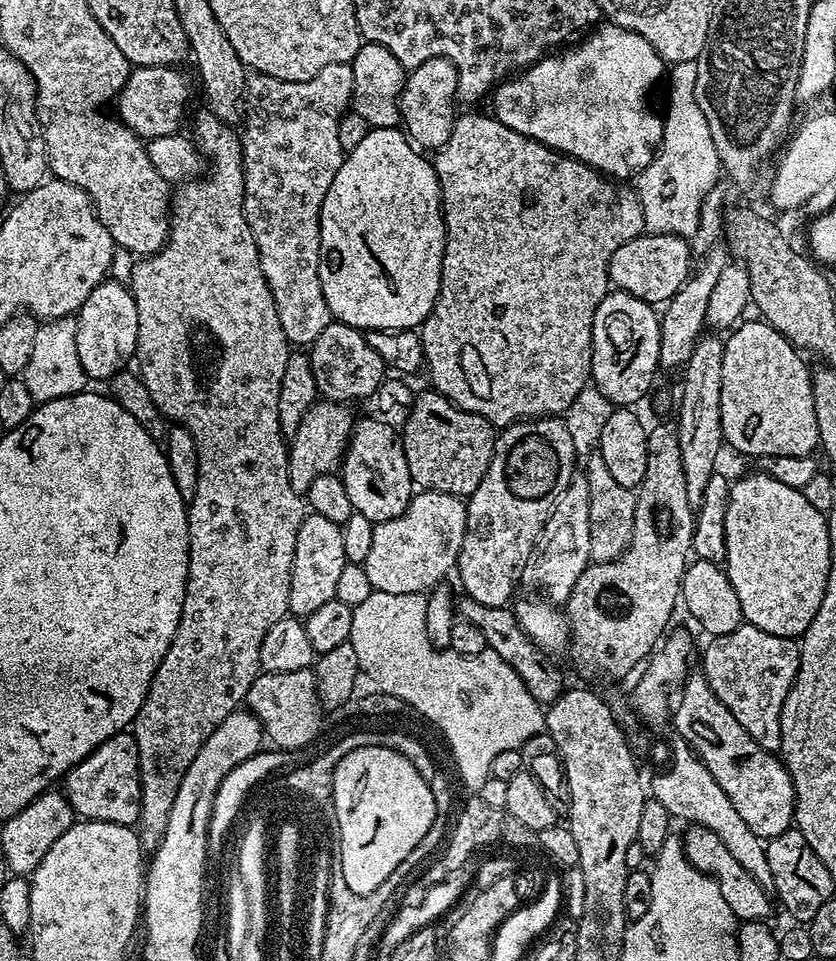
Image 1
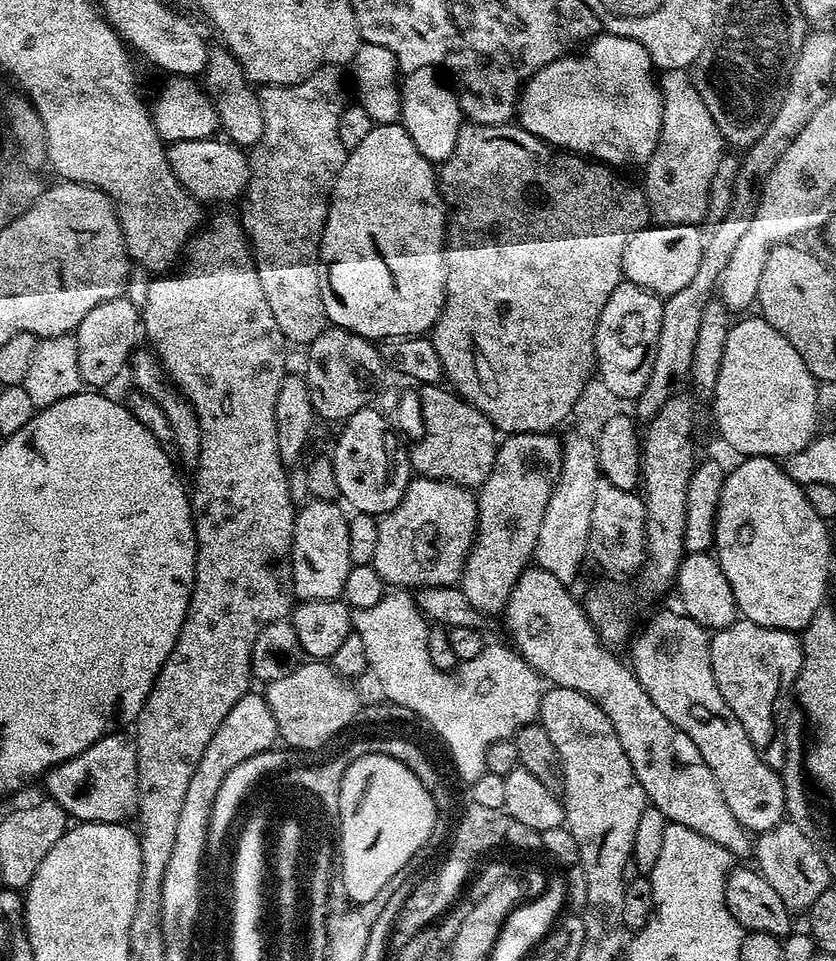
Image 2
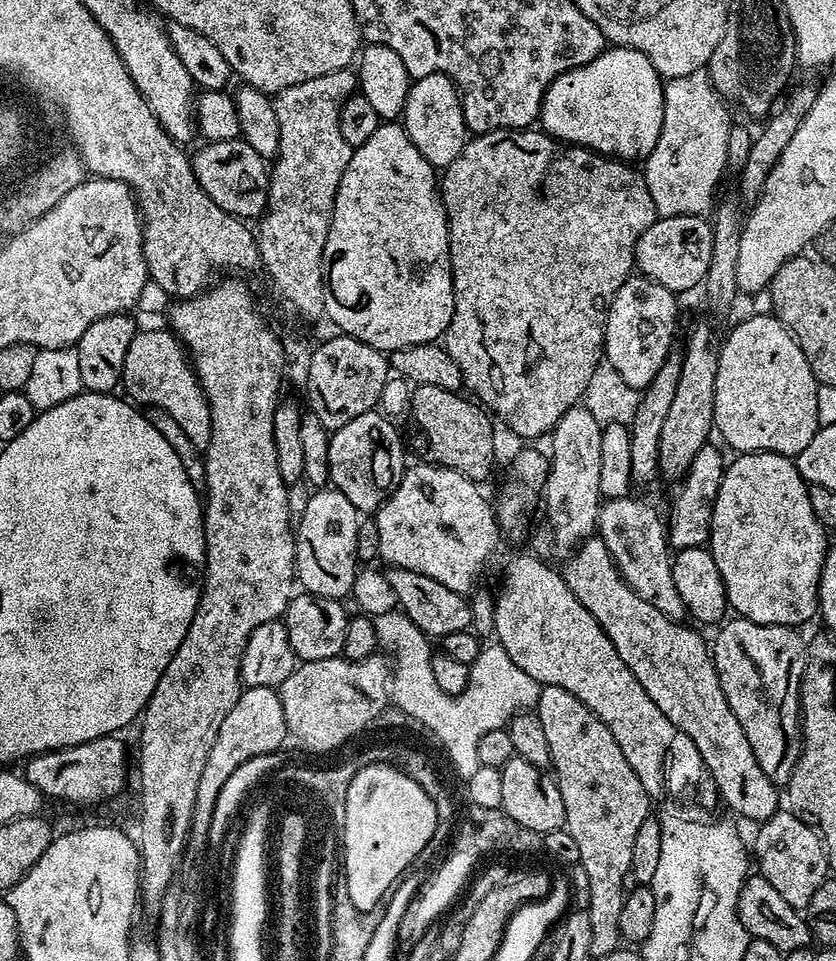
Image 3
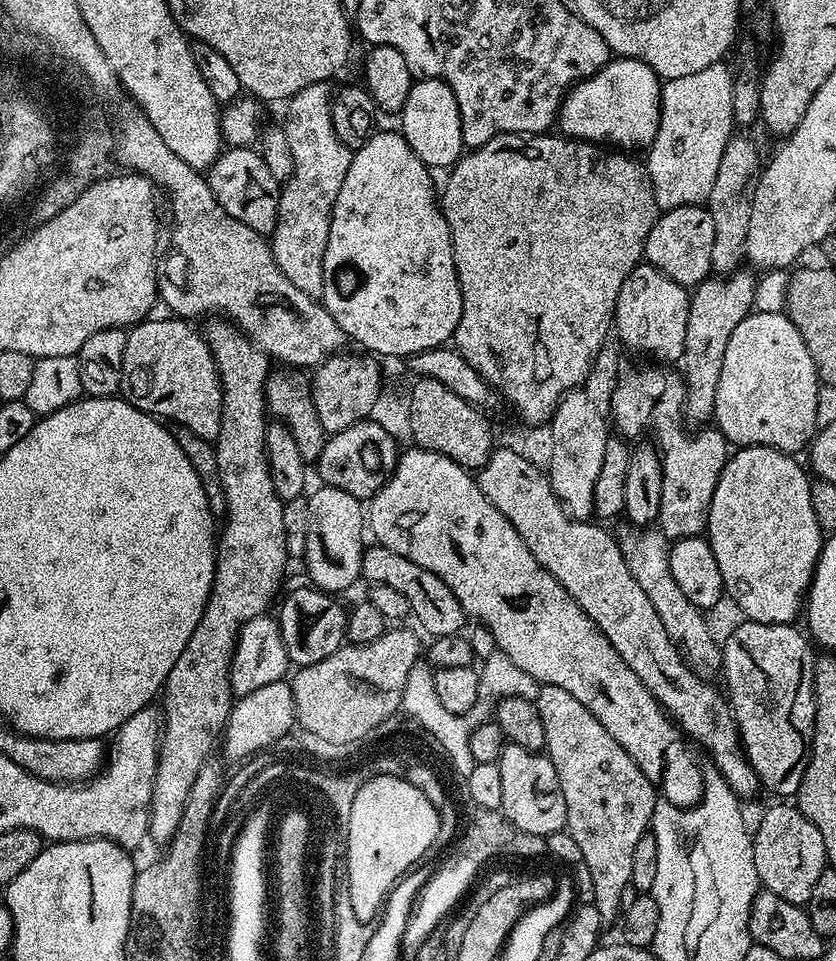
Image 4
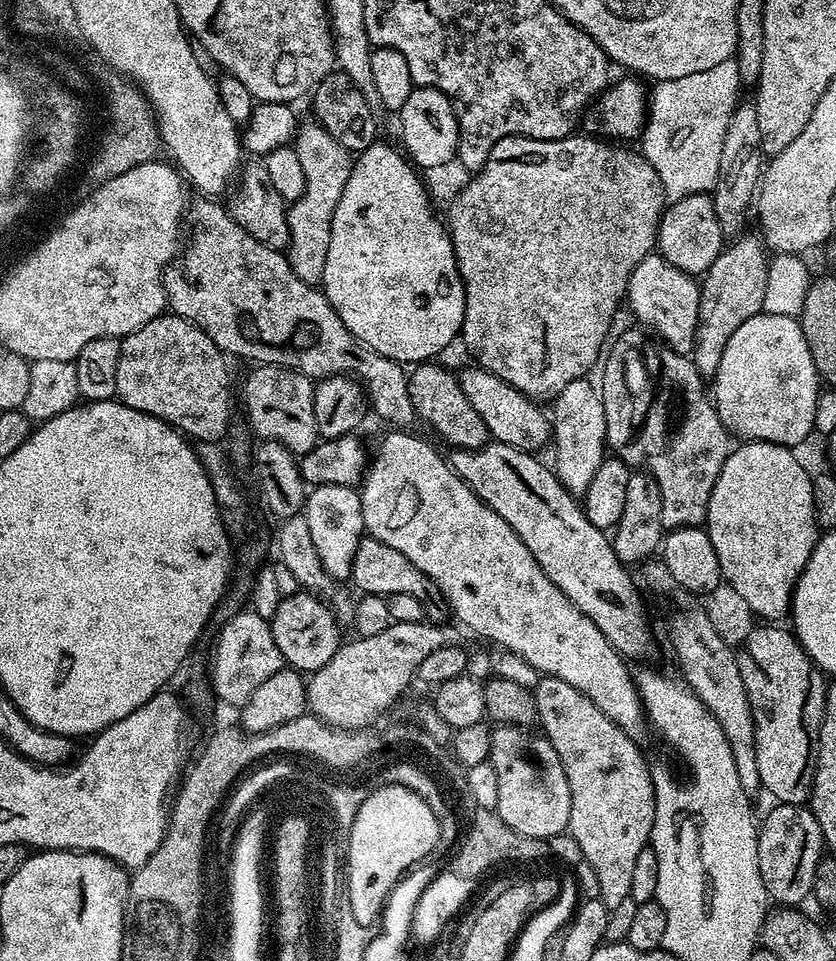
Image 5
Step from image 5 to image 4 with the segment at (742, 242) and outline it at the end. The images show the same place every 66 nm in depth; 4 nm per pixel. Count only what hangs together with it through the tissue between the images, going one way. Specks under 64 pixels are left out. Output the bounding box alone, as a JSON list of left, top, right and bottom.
[682,270,756,426]

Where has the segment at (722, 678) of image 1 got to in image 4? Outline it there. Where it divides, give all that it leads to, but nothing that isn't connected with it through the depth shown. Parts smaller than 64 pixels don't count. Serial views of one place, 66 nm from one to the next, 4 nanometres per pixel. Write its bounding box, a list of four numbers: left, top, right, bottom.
[722,619,817,798]

